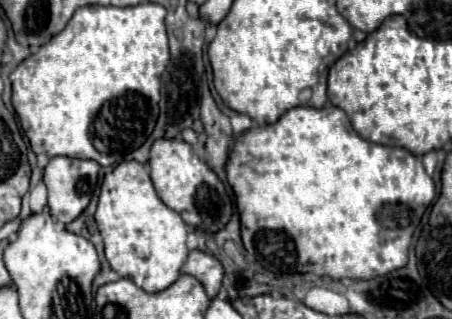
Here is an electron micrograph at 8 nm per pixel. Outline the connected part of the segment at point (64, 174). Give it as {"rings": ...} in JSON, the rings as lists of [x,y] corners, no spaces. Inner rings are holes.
{"rings":[[[52,157],[44,169],[44,183],[48,187],[48,207],[56,221],[74,221],[90,201],[90,195],[98,183],[100,165],[92,159],[72,159],[72,157]]]}

